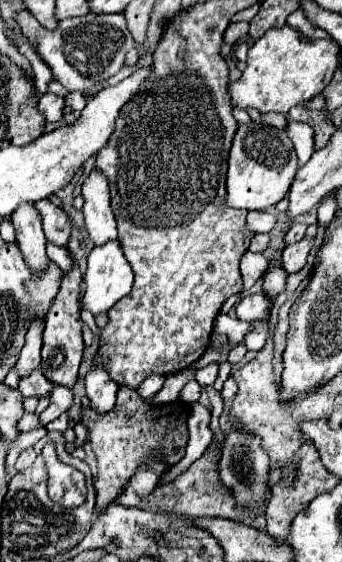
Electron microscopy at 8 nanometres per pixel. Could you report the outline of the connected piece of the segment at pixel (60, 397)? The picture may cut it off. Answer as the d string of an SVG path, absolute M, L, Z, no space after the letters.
M55 387L53 395L51 395L51 401L49 401L49 407L43 413L39 413L39 423L41 425L51 423L61 413L65 413L71 407L71 403L73 403L71 389L67 389L67 387Z

